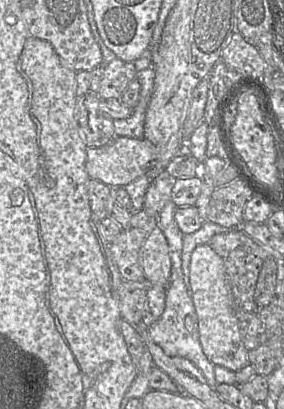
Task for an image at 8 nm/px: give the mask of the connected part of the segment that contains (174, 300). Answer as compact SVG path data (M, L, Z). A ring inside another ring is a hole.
M177 252L172 254L172 273L166 290L165 309L161 317L145 331L144 336L158 345L165 355L170 357L183 357L189 359L204 375L208 384L216 386L214 370L215 365L204 354L197 329L197 315L195 308L182 278L181 257Z

